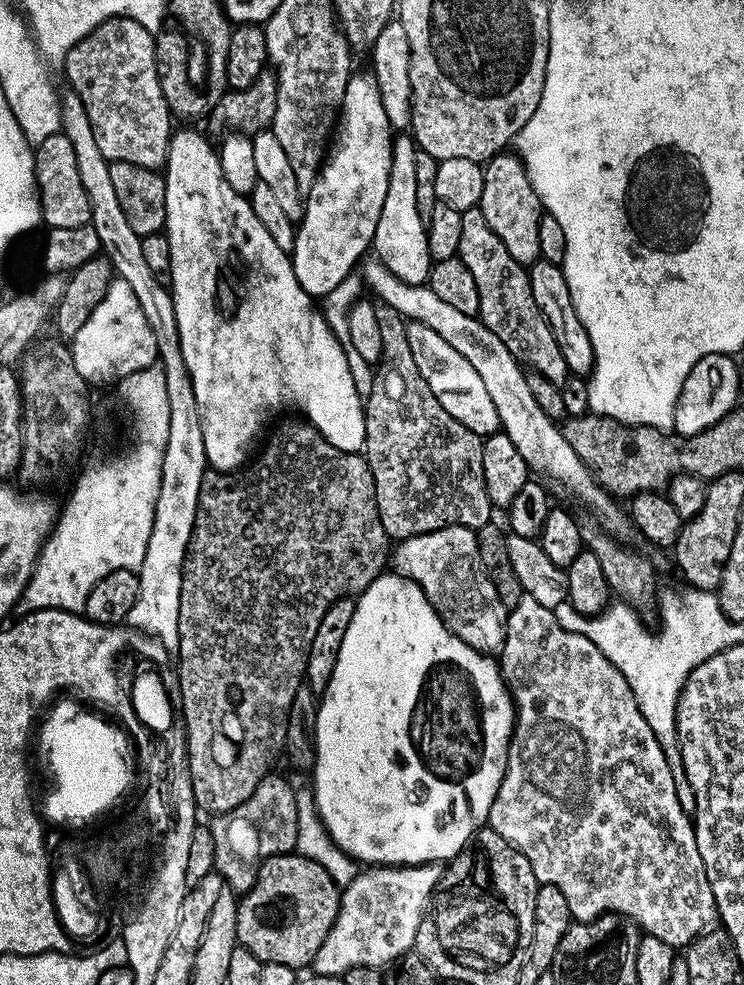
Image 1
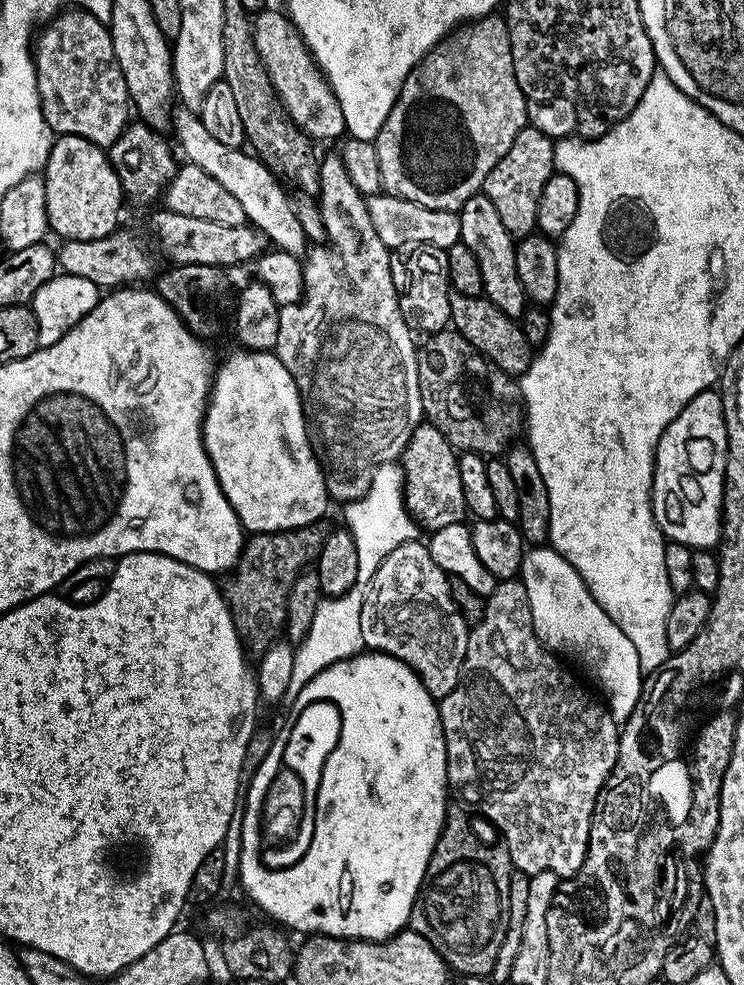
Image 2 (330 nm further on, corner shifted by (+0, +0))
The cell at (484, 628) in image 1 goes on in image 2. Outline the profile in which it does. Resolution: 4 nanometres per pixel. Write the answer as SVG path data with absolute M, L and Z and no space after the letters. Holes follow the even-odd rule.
M419 539L408 540L402 546L398 546L398 550L390 550L390 554L386 554L378 570L374 570L374 578L370 578L365 587L360 629L365 649L385 652L409 664L420 675L421 682L431 696L449 696L460 680L470 626L462 618L454 602L451 579L444 573L442 566L434 562L427 543Z

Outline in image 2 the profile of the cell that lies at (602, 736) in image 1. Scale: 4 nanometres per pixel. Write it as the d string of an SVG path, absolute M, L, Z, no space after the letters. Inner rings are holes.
M502 580L496 589L486 597L488 605L482 622L471 625L466 646L466 658L460 671L460 680L454 686L449 696L439 701L440 721L446 742L446 758L448 759L448 783L461 796L459 799L465 805L473 804L498 831L501 832L503 843L506 845L513 869L525 874L533 872L552 872L555 876L567 878L576 875L586 859L588 849L588 835L592 829L592 815L596 809L596 801L608 783L608 775L614 770L618 750L620 749L620 733L607 703L595 700L582 685L576 681L576 676L571 672L571 667L564 668L565 661L546 648L543 642L534 634L534 626L530 618L530 602L526 598L524 581Z

